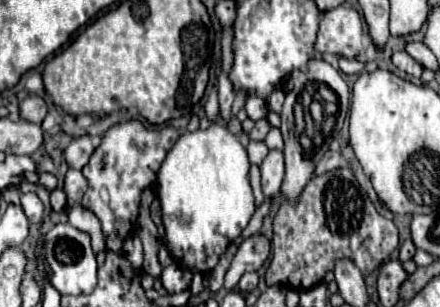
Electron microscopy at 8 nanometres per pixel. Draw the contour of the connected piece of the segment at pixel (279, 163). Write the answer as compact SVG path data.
M270 150L264 162L260 164L262 172L262 192L266 198L278 194L284 180L284 154L282 150Z

